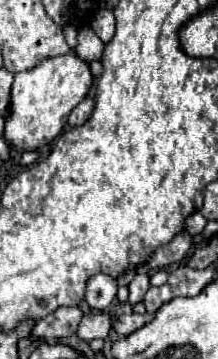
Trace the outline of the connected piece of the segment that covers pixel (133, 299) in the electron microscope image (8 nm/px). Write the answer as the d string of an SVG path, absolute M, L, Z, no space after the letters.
M138 273L130 283L130 299L128 299L130 305L136 305L138 301L142 301L148 287L150 287L150 277L144 273Z

